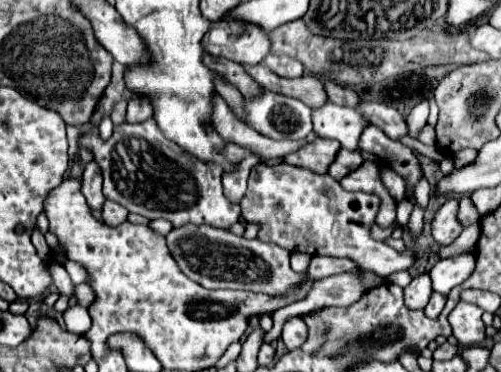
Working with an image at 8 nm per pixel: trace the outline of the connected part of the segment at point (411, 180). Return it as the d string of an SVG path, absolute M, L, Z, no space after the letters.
M367 126L359 138L359 148L367 154L379 156L391 170L405 181L406 188L414 189L424 175L414 152L400 142L393 142L377 126Z

